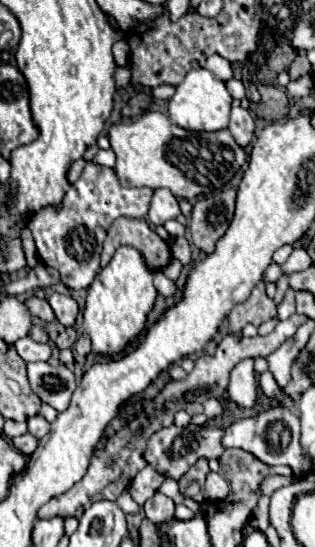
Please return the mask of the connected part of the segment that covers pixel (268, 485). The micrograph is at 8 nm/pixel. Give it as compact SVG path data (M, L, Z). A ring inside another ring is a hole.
M274 474L274 476L266 476L266 478L260 482L258 492L264 494L264 496L270 496L274 490L292 484L292 480L294 480L292 476L276 476L276 474Z

